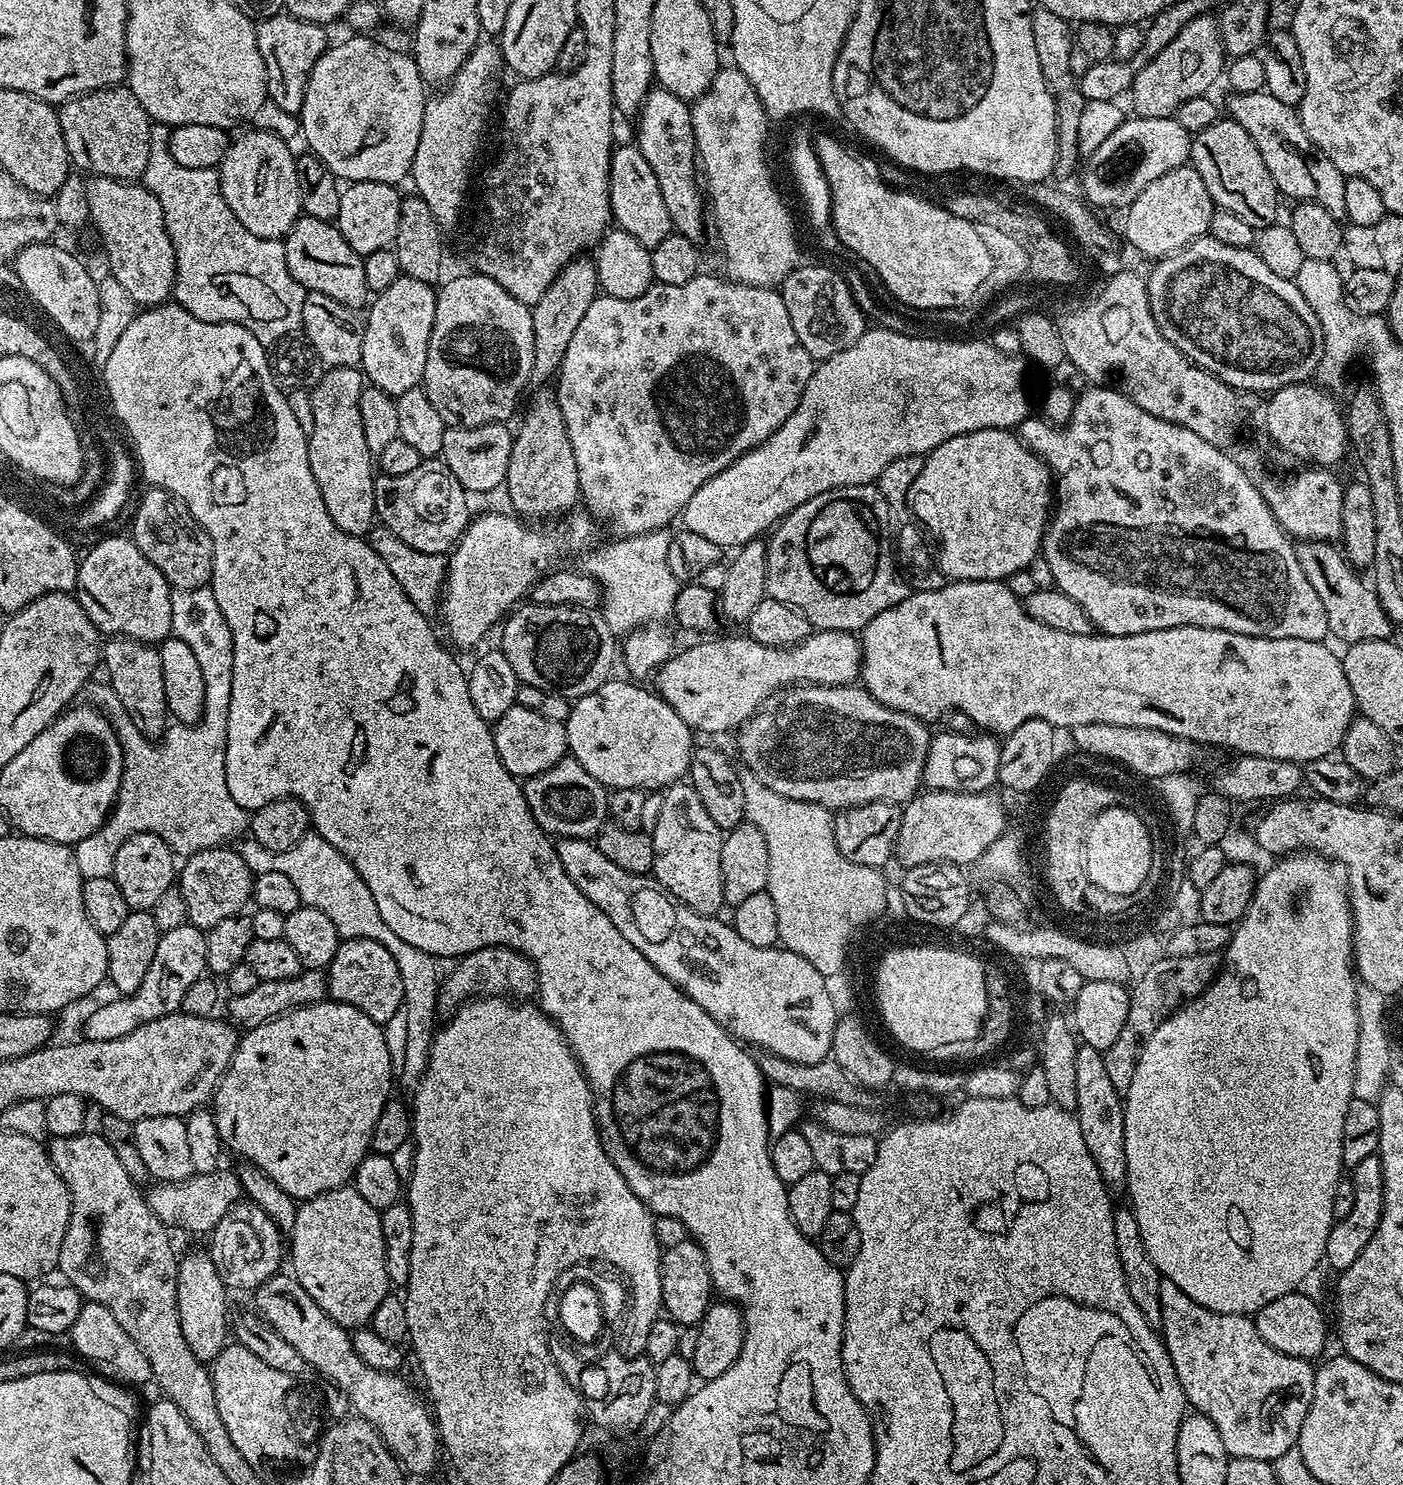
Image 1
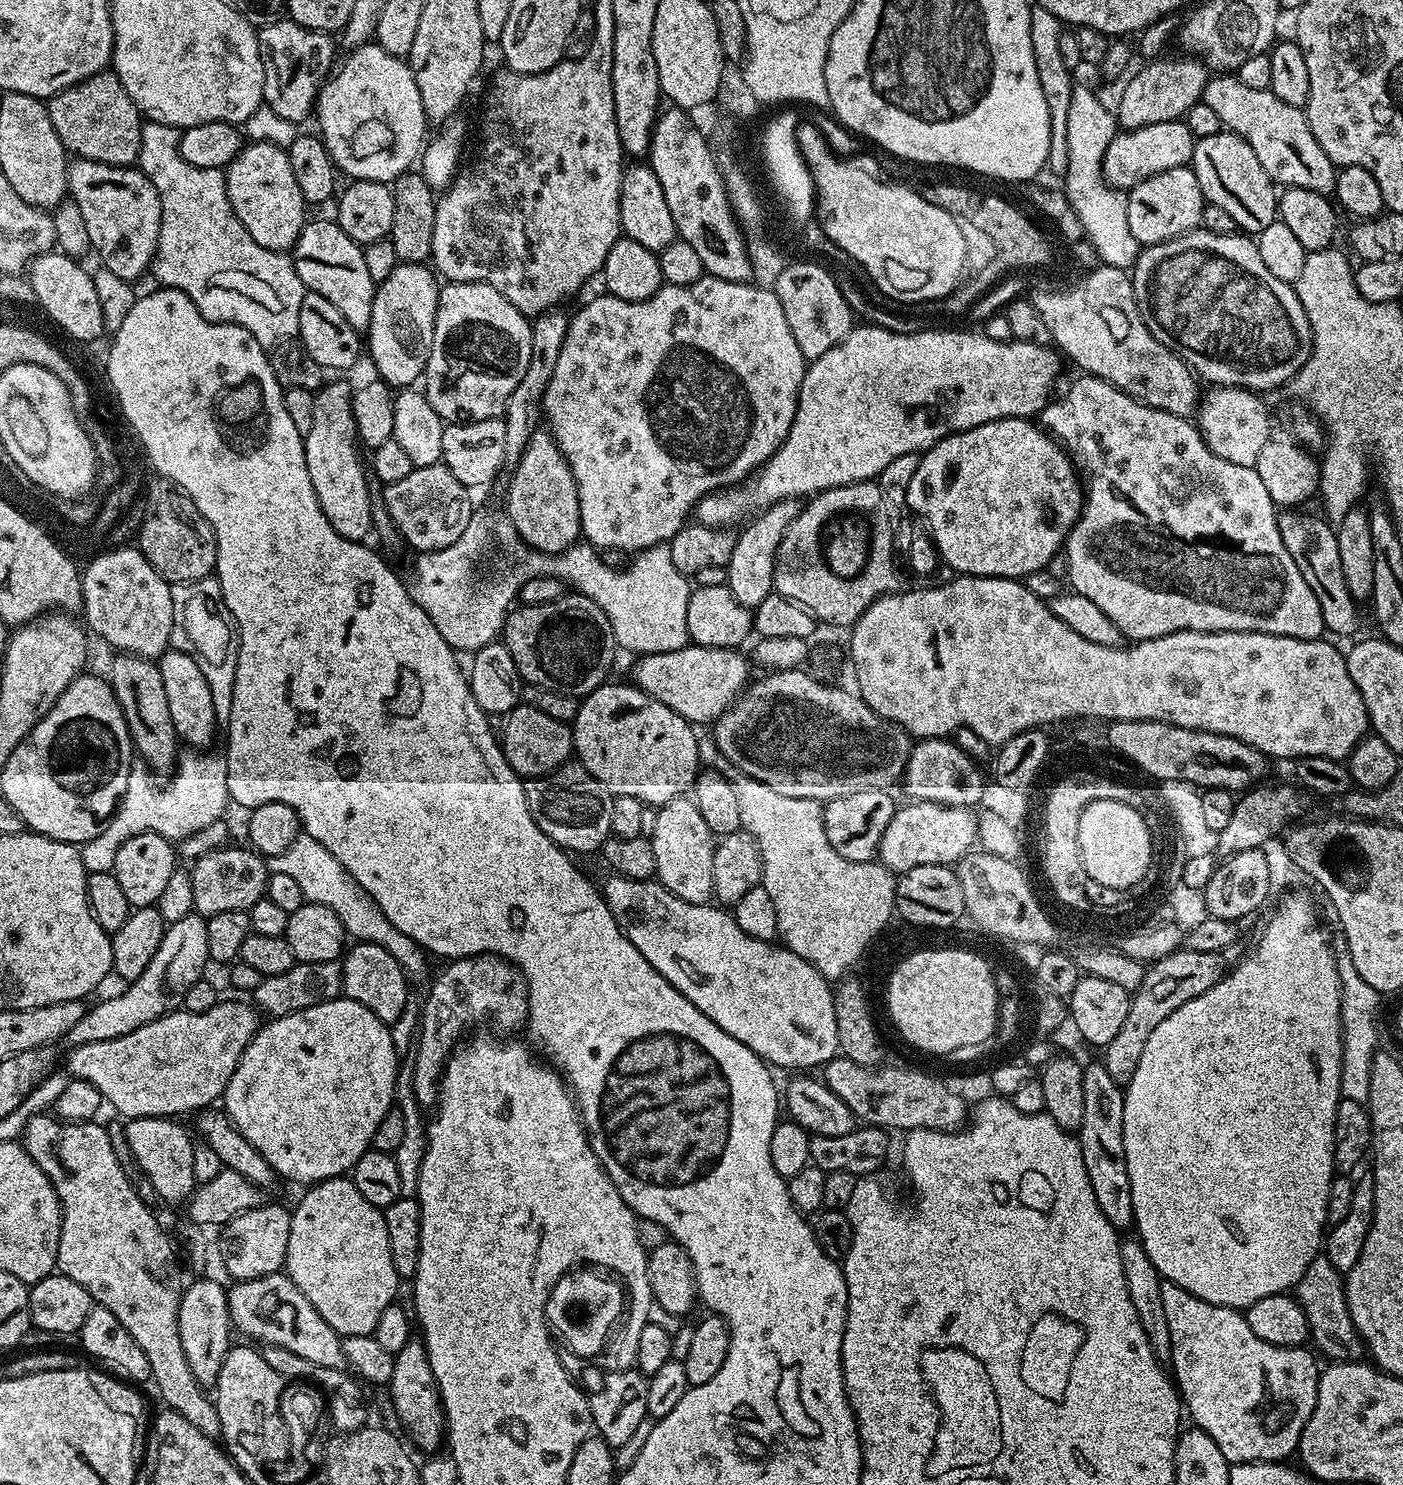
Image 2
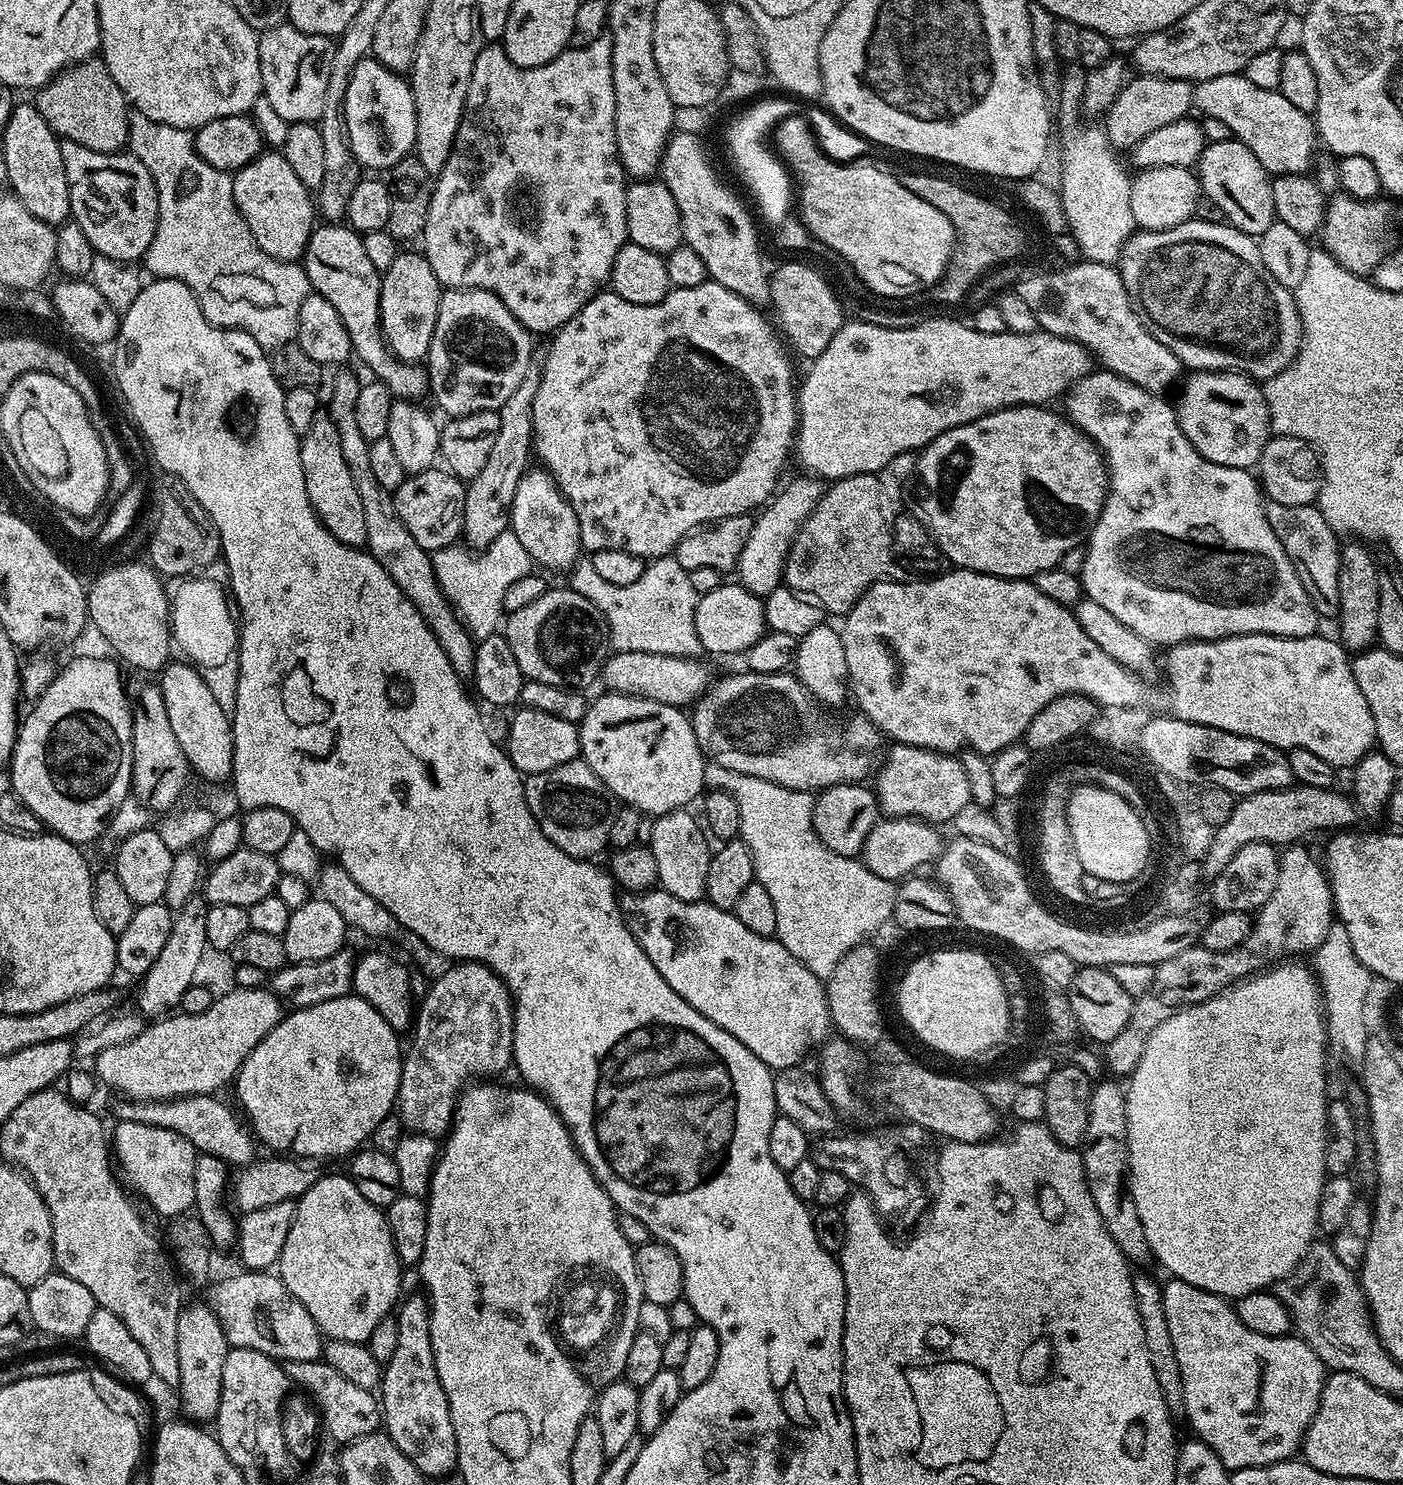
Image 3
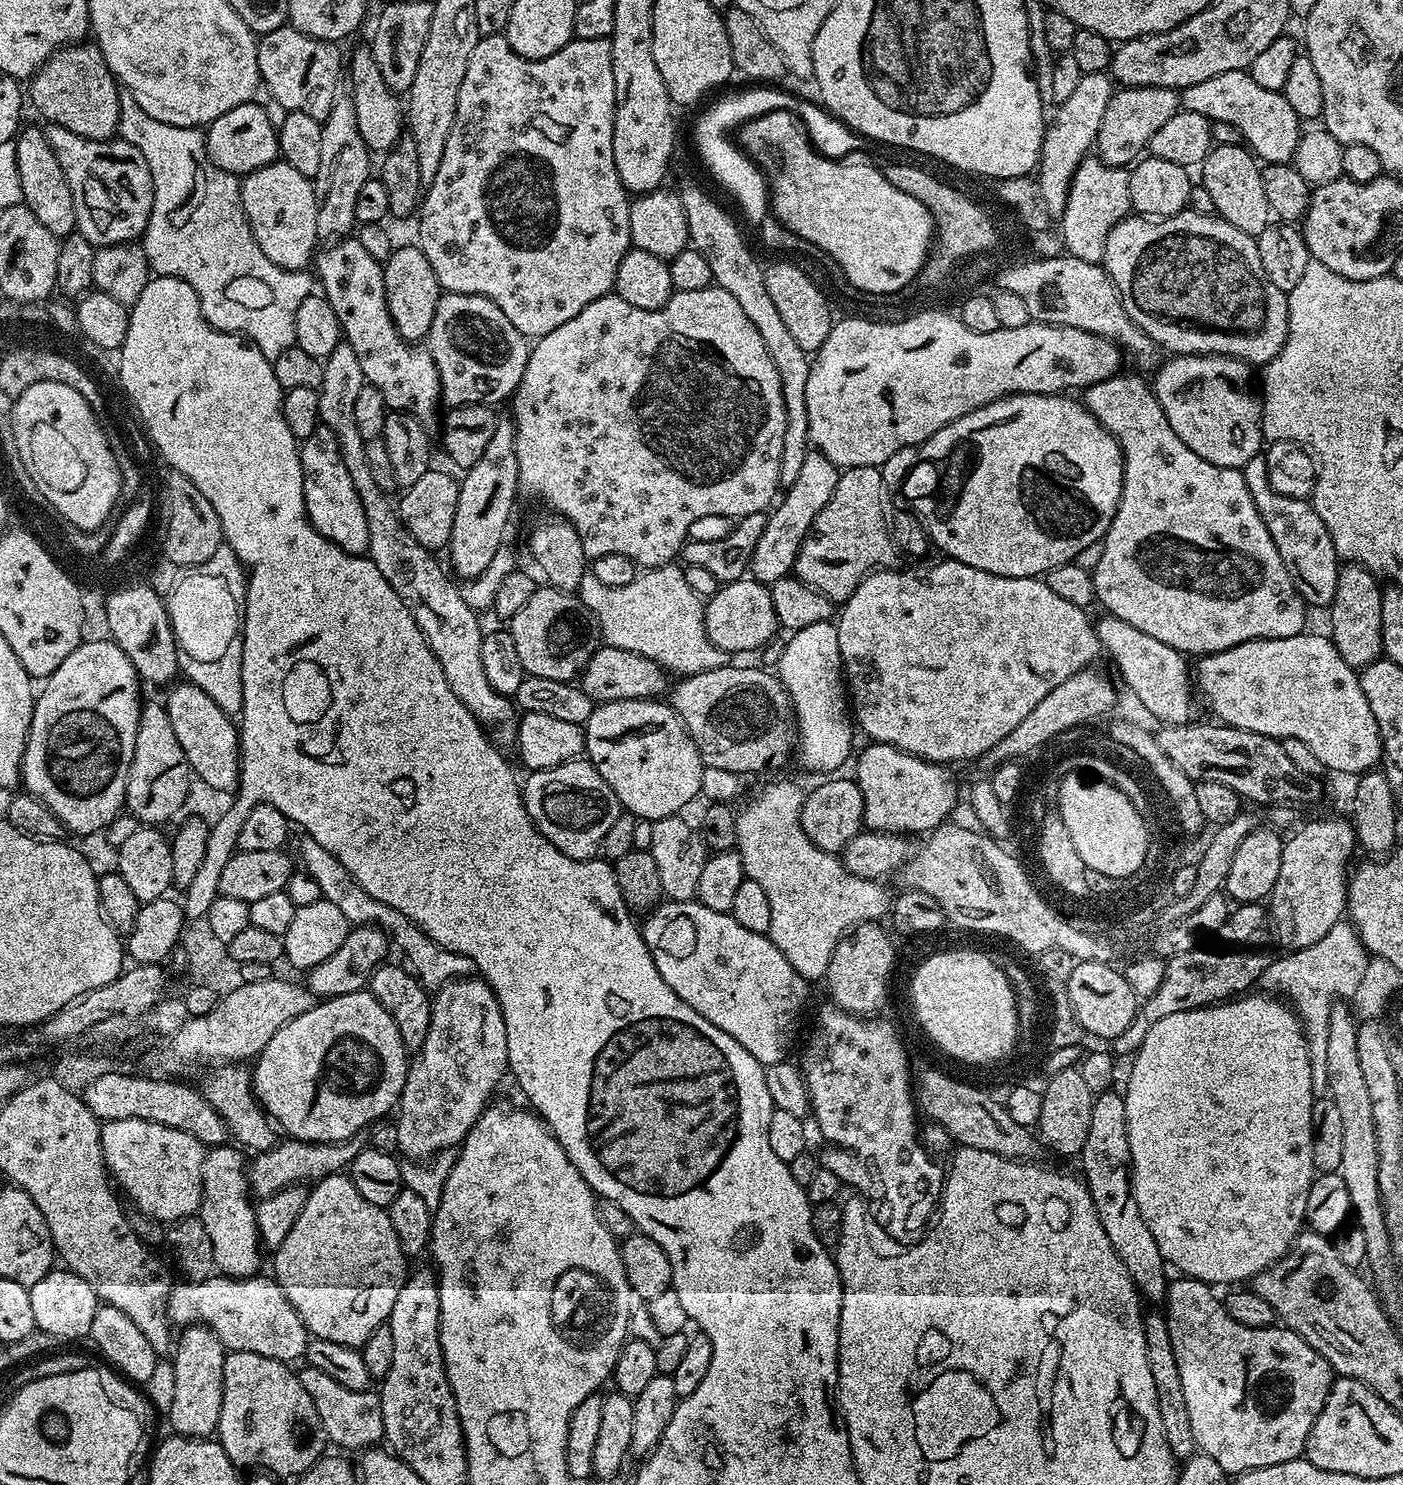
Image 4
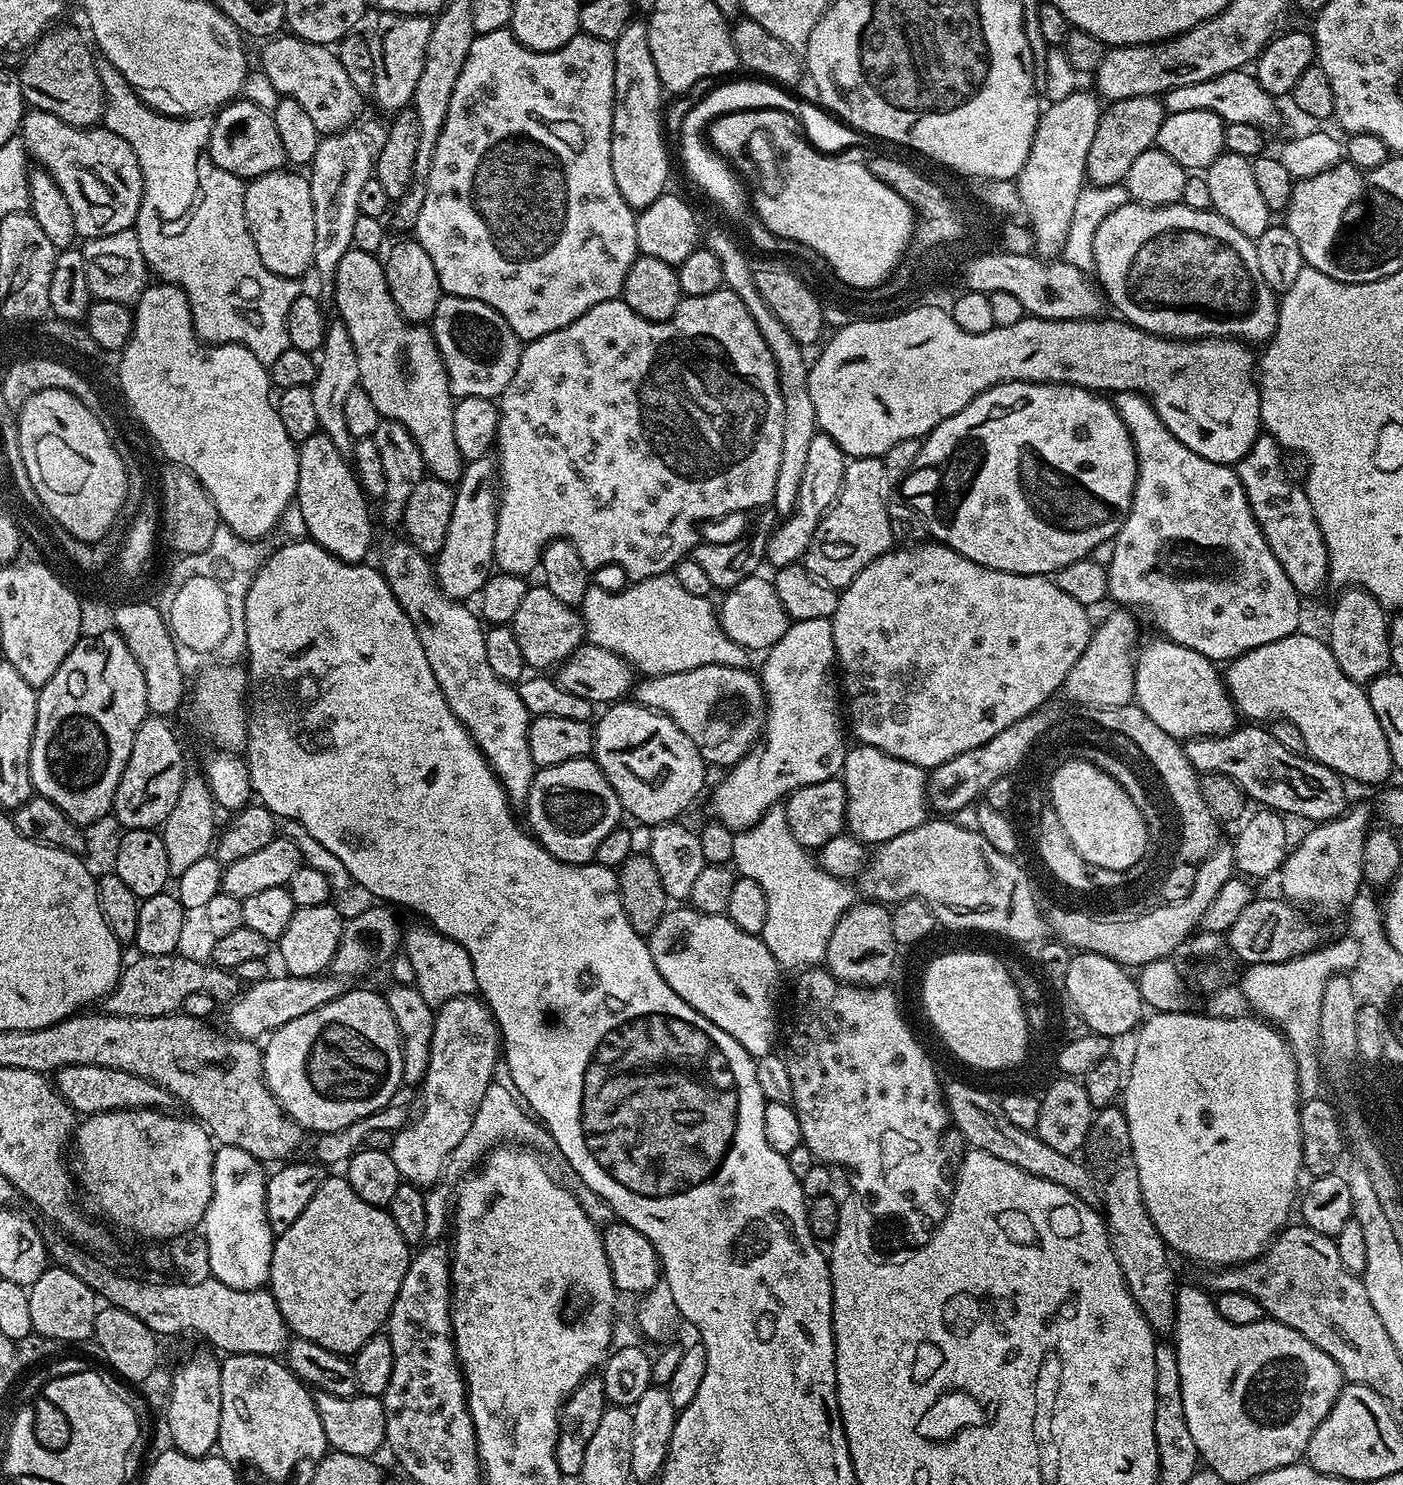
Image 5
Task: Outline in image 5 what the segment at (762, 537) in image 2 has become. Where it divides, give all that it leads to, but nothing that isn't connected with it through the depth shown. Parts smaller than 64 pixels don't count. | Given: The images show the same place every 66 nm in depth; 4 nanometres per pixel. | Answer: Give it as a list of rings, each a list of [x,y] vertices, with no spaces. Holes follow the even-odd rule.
[[[817,434],[814,442],[810,442],[806,470],[802,474],[796,508],[791,516],[783,517],[775,525],[772,535],[768,538],[766,560],[769,565],[772,563],[773,569],[803,561],[804,555],[808,553],[810,542],[818,530],[821,518],[832,508],[833,502],[842,490],[845,463],[844,451],[829,436]]]

